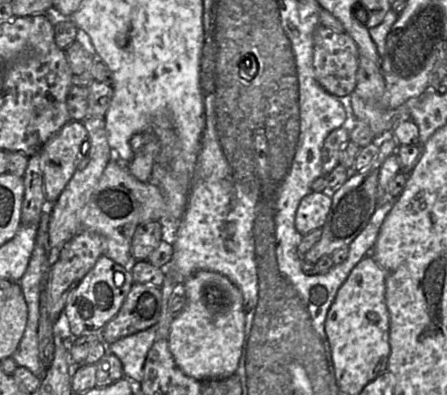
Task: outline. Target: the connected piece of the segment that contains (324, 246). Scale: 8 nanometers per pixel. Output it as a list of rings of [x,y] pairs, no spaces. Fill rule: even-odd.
[[[393,135],[392,138],[381,142],[378,155],[369,166],[359,172],[351,172],[342,186],[330,192],[332,205],[321,228],[321,238],[302,256],[304,260],[315,264],[322,256],[330,256],[334,251],[342,247],[349,247],[350,243],[366,227],[380,204],[378,177],[381,166],[390,155],[395,154],[398,146],[400,145],[397,144]]]

